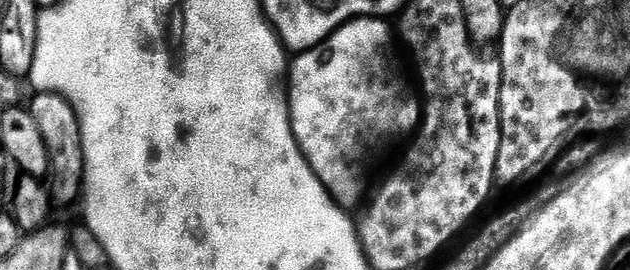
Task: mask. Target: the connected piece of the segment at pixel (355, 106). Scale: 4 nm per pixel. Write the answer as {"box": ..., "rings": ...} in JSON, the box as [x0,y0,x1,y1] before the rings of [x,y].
{"box":[288,17,423,211],"rings":[[[355,17],[341,25],[331,37],[321,41],[314,49],[301,50],[288,69],[290,126],[296,143],[304,159],[312,167],[316,179],[320,179],[331,197],[347,211],[359,208],[358,200],[362,197],[361,161],[366,149],[378,149],[397,137],[409,138],[422,123],[423,102],[415,86],[406,82],[406,77],[394,58],[390,33],[392,37],[389,20],[380,17]]]}

